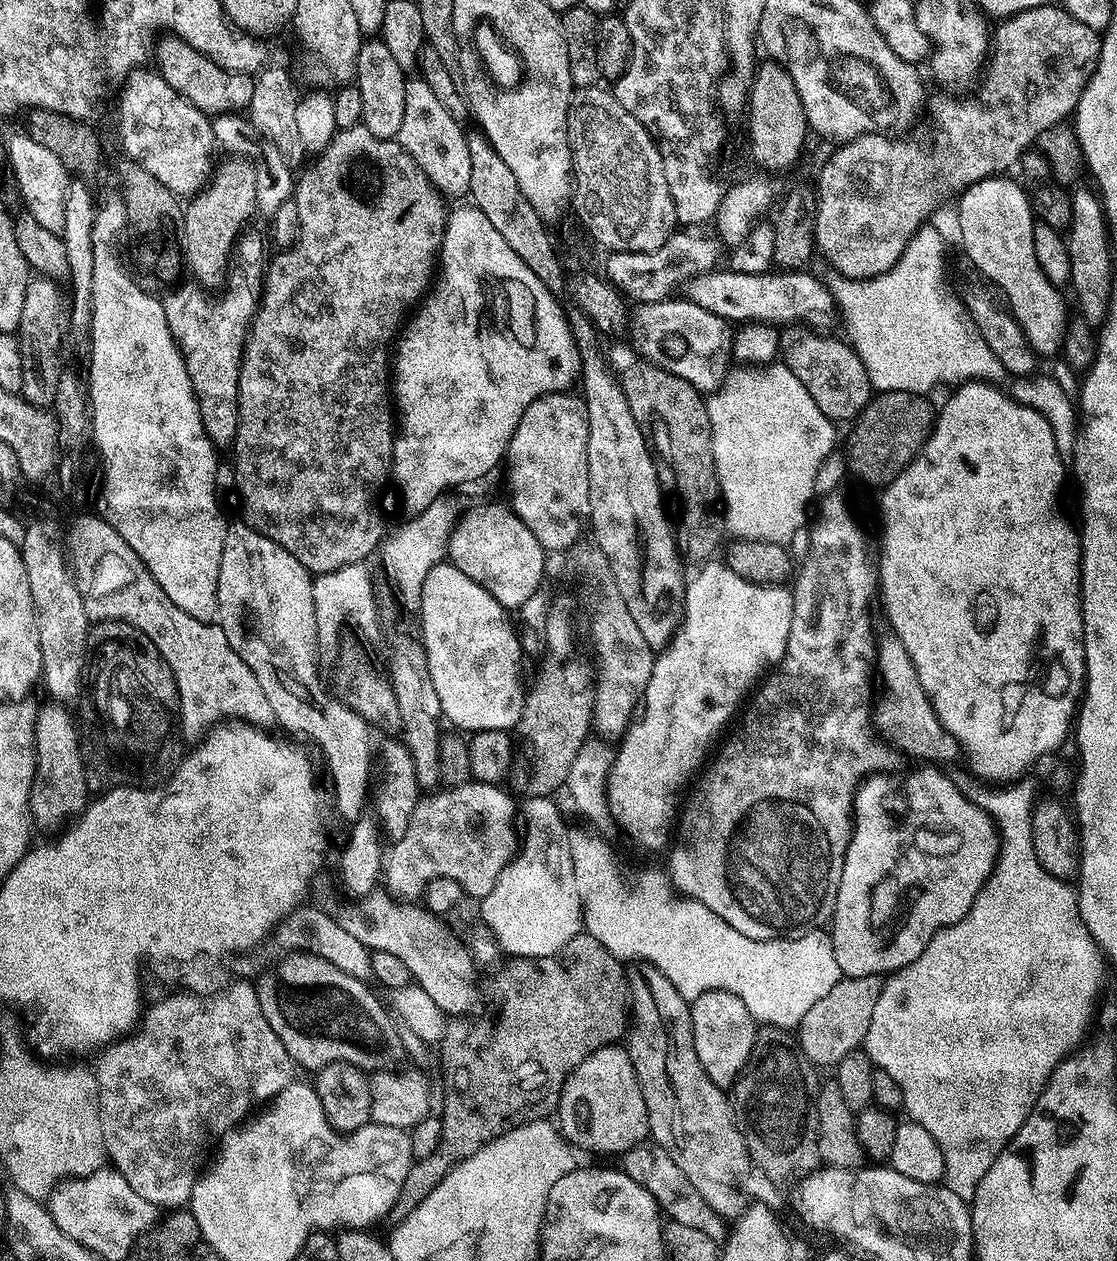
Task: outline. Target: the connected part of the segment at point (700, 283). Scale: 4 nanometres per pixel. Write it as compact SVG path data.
M713 270L697 272L683 281L683 295L690 302L702 306L702 310L710 310L710 314L718 314L724 320L735 322L765 322L770 326L790 326L795 322L808 322L811 316L824 316L833 311L834 301L828 286L808 270L769 270L762 274L742 274L731 270Z

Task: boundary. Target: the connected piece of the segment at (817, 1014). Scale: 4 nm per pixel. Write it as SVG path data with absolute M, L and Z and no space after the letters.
M844 976L830 992L807 1010L798 1025L800 1048L814 1065L839 1064L846 1054L857 1051L863 1045L870 1030L870 1018L874 1018L874 1006L878 1006L884 989L884 980L878 976Z

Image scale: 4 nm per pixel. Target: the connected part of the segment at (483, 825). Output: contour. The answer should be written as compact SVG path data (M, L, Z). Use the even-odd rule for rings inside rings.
M469 782L445 787L435 794L421 795L414 806L414 814L410 814L410 826L406 826L406 834L391 841L392 849L388 848L383 857L383 877L387 877L404 898L419 897L429 881L438 876L454 878L454 882L462 886L465 897L482 898L490 894L490 890L494 890L494 882L498 882L498 874L502 874L504 867L518 852L518 804L516 808L515 802L502 789L503 787L491 784Z

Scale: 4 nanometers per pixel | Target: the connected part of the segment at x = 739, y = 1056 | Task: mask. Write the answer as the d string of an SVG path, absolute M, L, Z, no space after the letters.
M704 992L698 999L691 1001L690 1007L694 1050L698 1050L702 1070L706 1070L710 1082L714 1082L719 1088L731 1089L743 1073L750 1058L750 1050L754 1050L758 1022L750 1014L750 1010L746 1010L746 1002L742 1002L742 998L732 992Z

